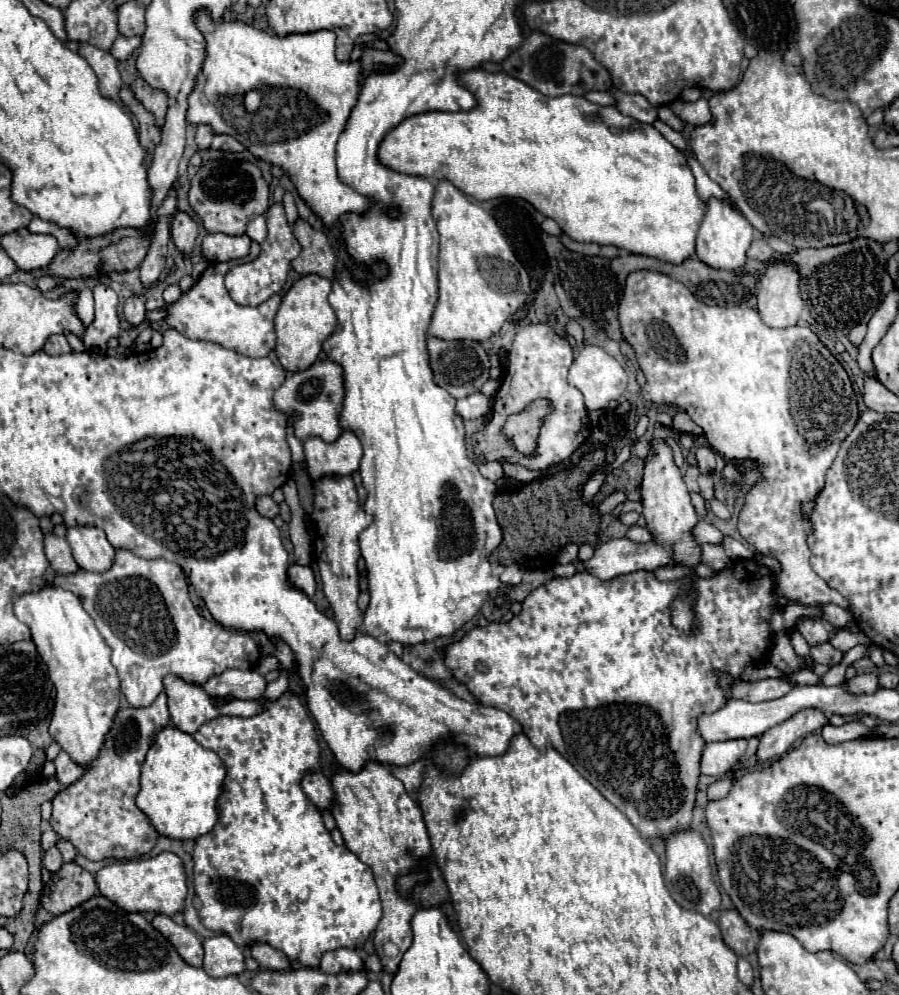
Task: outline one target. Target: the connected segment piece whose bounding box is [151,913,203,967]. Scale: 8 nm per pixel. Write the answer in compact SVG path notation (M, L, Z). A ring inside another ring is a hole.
M155 915L151 925L179 951L179 955L193 967L201 967L203 963L203 945L199 937L185 925L177 925L167 915Z

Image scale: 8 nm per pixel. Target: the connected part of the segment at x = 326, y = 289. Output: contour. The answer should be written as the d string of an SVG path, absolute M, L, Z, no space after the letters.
M315 273L303 275L285 293L279 311L275 315L275 333L277 333L275 351L277 359L287 371L295 373L313 365L322 351L323 342L335 331L337 317L327 301L329 293L331 293L331 281Z

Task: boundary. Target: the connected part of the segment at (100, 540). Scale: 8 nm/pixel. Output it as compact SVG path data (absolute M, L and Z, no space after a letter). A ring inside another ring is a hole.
M69 527L67 541L73 549L73 557L85 571L103 573L113 565L115 547L107 541L105 531L99 527Z

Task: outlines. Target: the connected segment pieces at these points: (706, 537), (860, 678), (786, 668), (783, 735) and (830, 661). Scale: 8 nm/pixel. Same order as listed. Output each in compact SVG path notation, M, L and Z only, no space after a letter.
M699 521L697 525L695 525L695 539L701 543L701 545L705 545L705 543L711 543L711 545L721 545L723 543L723 539L725 539L725 535L719 531L719 529L715 529L711 523L707 523L707 521Z
M863 673L863 675L855 675L847 681L841 683L849 693L853 695L863 695L863 693L875 693L879 683L877 683L877 675L873 673Z
M781 635L781 639L777 637L777 641L773 643L771 653L769 653L769 661L777 669L781 669L783 673L795 673L795 671L807 667L807 659L795 653L795 649L791 647L791 643L787 643L785 635Z
M801 709L797 711L791 719L771 727L761 735L759 749L757 749L757 759L769 761L773 757L781 757L789 747L793 747L799 739L807 737L809 733L821 729L827 725L827 717L823 715L821 709Z
M829 641L819 643L819 645L811 645L809 649L811 649L811 657L813 657L815 663L823 663L823 665L829 665L829 667L841 663L843 653L837 651Z

